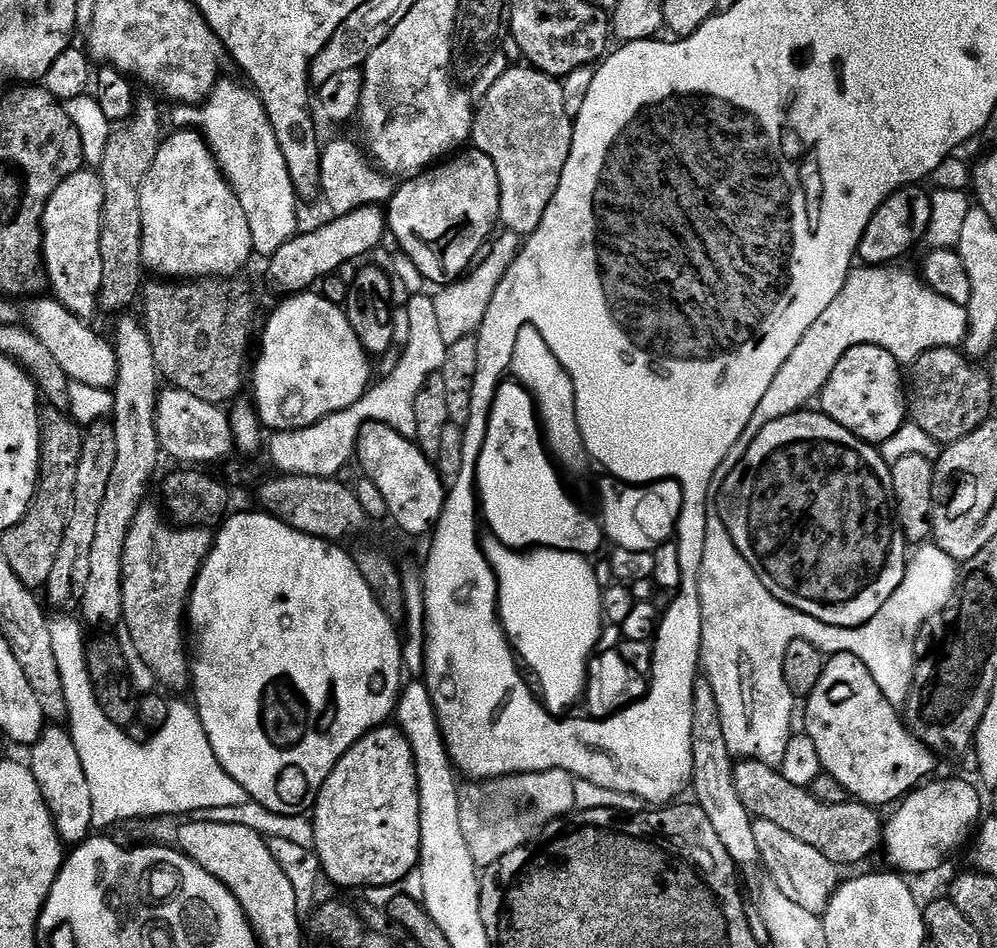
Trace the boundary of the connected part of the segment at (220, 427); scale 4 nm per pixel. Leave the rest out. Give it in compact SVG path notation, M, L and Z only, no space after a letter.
M169 387L167 391L161 391L154 404L159 451L172 460L181 460L184 466L208 466L204 464L227 461L234 452L234 428L229 413L223 407L202 402L202 398L194 398L194 394L186 394L178 388Z

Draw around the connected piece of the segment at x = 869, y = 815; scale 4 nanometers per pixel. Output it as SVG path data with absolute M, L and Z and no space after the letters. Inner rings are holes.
M741 759L736 769L731 769L730 783L737 791L738 802L747 810L749 816L757 820L774 822L781 830L786 830L786 834L794 834L798 842L806 842L806 846L814 846L818 854L822 854L832 863L833 866L840 864L860 864L872 852L872 847L877 847L878 837L882 832L882 816L875 807L870 804L859 802L845 802L842 804L823 804L814 798L807 788L794 786L794 782L786 782L786 778L771 763L762 760Z

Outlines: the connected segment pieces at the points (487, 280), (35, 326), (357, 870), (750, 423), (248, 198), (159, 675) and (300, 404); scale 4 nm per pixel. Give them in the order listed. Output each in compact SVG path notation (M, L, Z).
M507 230L501 231L501 233L500 237L497 235L491 241L492 256L486 257L487 255L485 255L467 275L447 286L441 287L437 291L440 293L435 293L436 329L442 334L444 344L455 346L459 340L466 339L471 332L473 335L479 329L486 310L492 301L494 290L500 284L508 267L515 262L516 253L522 247L521 237L515 236L513 232Z
M55 298L48 300L23 301L23 323L42 342L44 351L54 358L54 362L63 370L73 384L85 384L91 388L111 389L116 382L116 354L111 343L100 340L99 336L87 328L79 316L67 312Z
M381 726L367 732L358 742L354 742L354 746L350 746L350 750L346 750L346 754L342 754L342 758L332 768L332 772L326 778L326 782L321 786L319 792L315 793L314 803L311 805L312 814L310 813L310 821L312 823L313 836L311 847L314 849L315 856L320 860L319 871L332 884L337 884L340 888L380 888L383 884L396 884L399 880L404 880L408 875L413 875L414 869L417 867L420 859L420 799L416 793L416 767L412 762L412 751L408 745L399 727Z
M856 266L849 271L848 278L844 281L840 293L834 298L834 302L830 302L830 306L822 310L819 320L814 321L810 330L801 335L794 350L770 382L766 394L762 394L762 402L758 402L754 414L747 417L746 428L747 431L749 428L749 433L760 432L767 424L778 418L807 409L811 405L808 403L811 400L813 403L819 397L824 383L828 381L828 374L840 359L840 355L854 346L873 344L887 355L889 352L896 360L911 362L917 360L923 352L929 352L931 348L950 348L963 341L966 335L965 309L957 301L942 298L921 283L917 277L916 281L910 273L896 267L900 266Z
M227 78L221 79L199 106L177 104L169 107L166 120L176 130L198 130L216 167L242 206L250 226L253 249L269 258L298 232L298 197L276 141L276 130L268 121L264 101L255 91L244 88L231 84Z
M144 502L140 505L126 534L120 570L122 624L128 627L128 636L136 651L133 652L135 659L144 662L161 685L187 689L190 660L184 657L180 624L182 628L188 594L200 572L200 565L212 549L214 536L204 528L169 526L161 509L152 504Z
M292 296L268 316L260 336L260 353L252 368L256 415L273 433L297 432L362 398L370 380L364 377L366 353L343 307L320 296Z

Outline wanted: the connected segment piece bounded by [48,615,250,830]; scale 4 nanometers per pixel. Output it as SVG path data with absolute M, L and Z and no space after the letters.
M75 615L52 616L48 625L48 637L56 671L58 685L64 691L64 704L68 707L66 731L72 737L74 750L78 750L78 762L82 762L82 774L86 776L86 786L90 793L91 822L93 829L106 830L118 822L138 818L158 818L160 816L189 816L192 812L210 809L238 808L249 803L250 797L238 786L217 761L217 756L205 736L200 717L191 703L180 700L169 701L166 718L159 728L151 733L152 740L139 744L127 736L119 724L112 724L102 714L100 704L92 693L92 684L88 678L86 661L86 639L80 633L82 624Z

